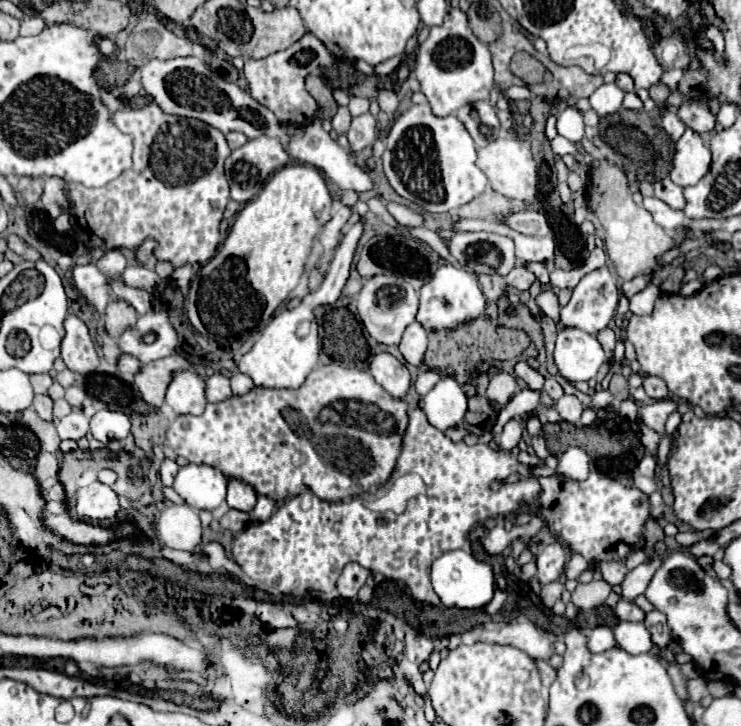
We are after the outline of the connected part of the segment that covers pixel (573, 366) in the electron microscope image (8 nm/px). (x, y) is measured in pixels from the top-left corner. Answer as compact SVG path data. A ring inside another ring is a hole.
M565 328L557 336L553 358L561 376L569 382L589 382L607 356L595 336L579 328Z

